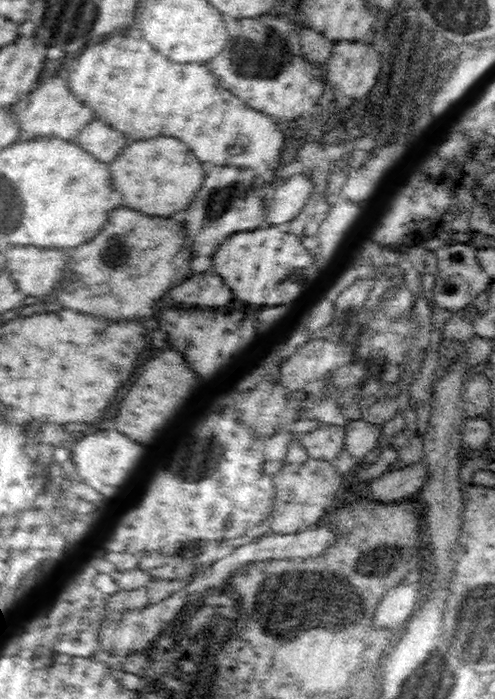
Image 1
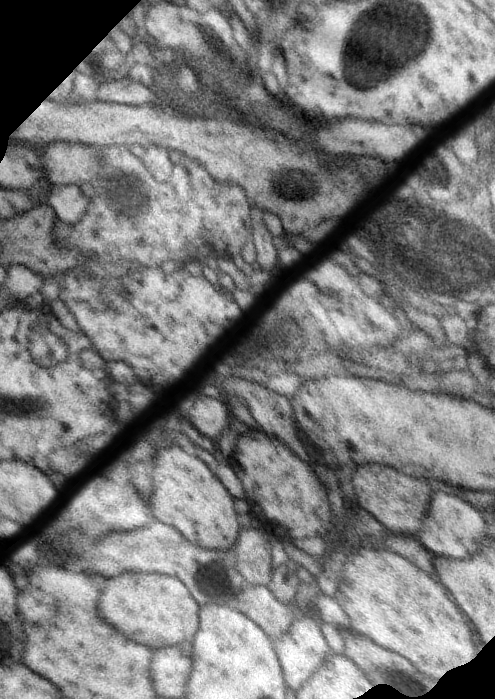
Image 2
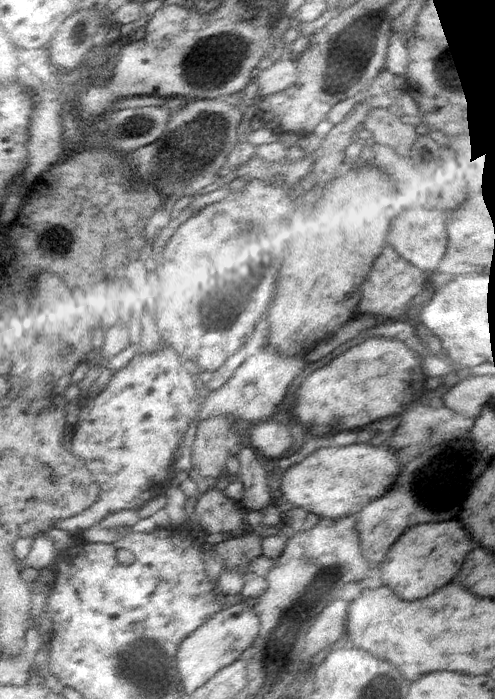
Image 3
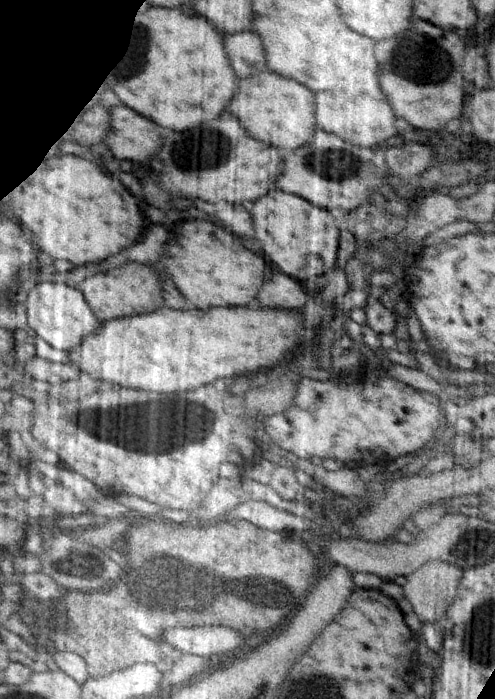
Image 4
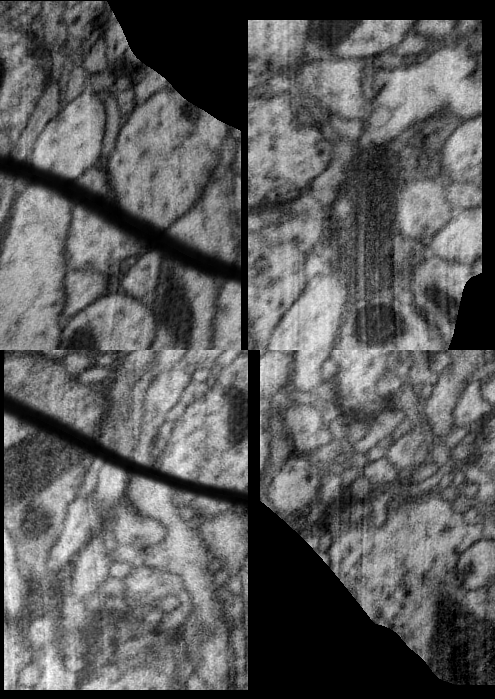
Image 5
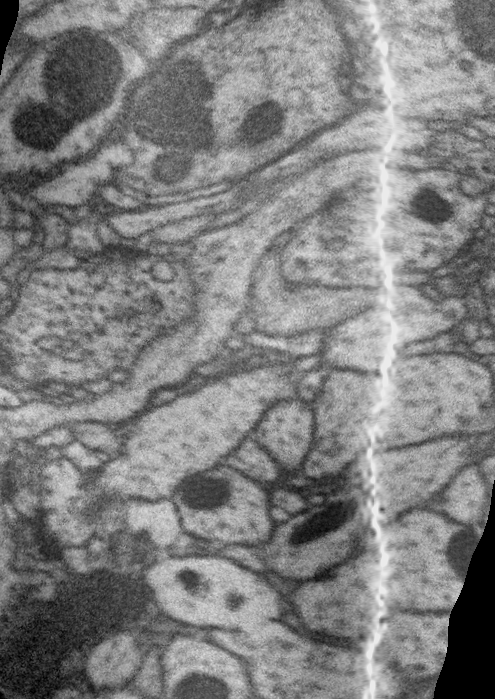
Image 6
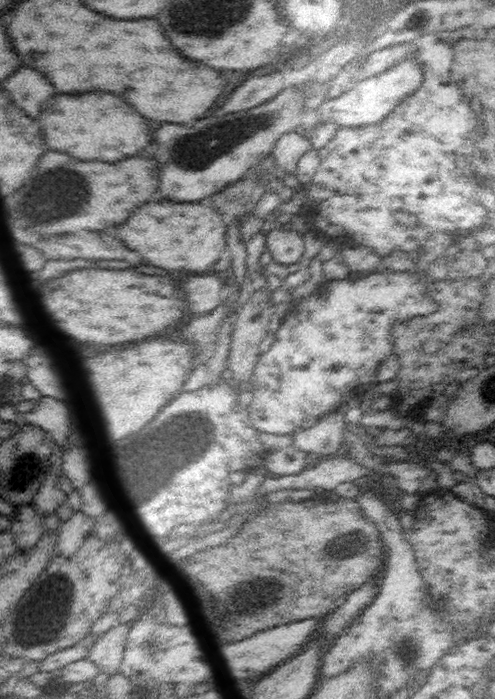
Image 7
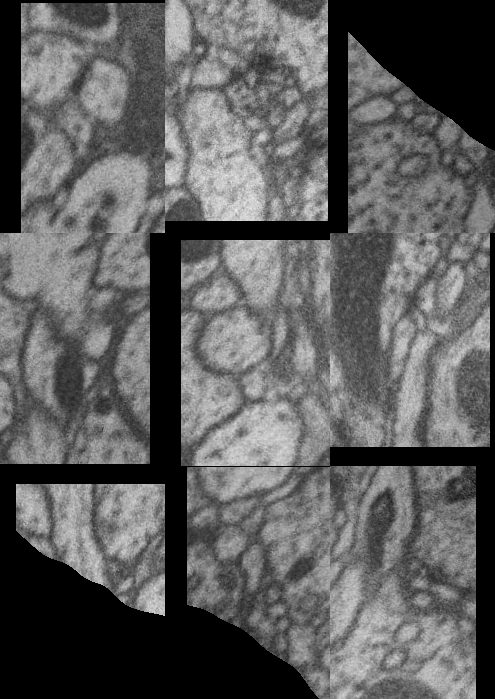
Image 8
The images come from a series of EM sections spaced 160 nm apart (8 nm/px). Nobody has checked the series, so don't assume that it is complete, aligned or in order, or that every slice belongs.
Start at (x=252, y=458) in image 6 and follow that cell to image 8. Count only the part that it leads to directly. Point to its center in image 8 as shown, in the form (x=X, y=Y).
(x=218, y=294)

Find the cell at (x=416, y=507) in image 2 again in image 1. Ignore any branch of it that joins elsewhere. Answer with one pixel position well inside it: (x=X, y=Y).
(x=163, y=406)

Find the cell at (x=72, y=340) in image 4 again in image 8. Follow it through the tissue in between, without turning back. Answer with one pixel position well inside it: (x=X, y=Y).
(x=246, y=458)

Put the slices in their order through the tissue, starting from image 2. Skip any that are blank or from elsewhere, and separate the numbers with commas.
2, 3, 7, 4, 1, 5, 6, 8

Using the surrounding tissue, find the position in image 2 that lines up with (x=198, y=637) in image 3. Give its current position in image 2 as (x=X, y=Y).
(x=11, y=470)

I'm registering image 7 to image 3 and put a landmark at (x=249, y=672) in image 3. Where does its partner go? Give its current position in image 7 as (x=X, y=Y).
(x=334, y=72)

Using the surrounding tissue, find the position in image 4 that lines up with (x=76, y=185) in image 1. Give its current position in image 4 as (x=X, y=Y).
(x=195, y=86)

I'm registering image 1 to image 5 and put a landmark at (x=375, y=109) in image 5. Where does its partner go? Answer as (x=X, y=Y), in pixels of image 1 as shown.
(x=334, y=194)

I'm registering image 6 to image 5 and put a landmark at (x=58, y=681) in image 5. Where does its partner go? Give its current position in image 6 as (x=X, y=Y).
(x=56, y=268)

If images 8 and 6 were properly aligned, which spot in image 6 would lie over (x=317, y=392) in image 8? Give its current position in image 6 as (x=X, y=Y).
(x=269, y=324)

